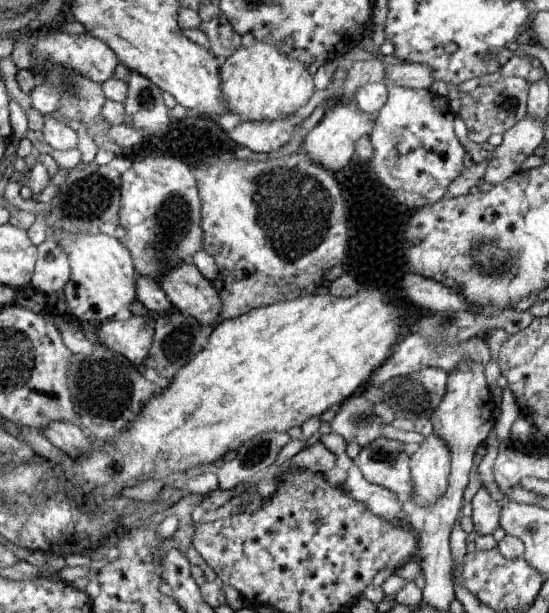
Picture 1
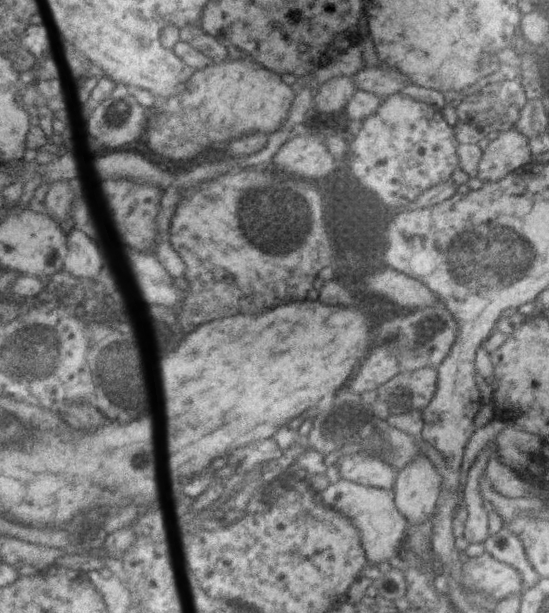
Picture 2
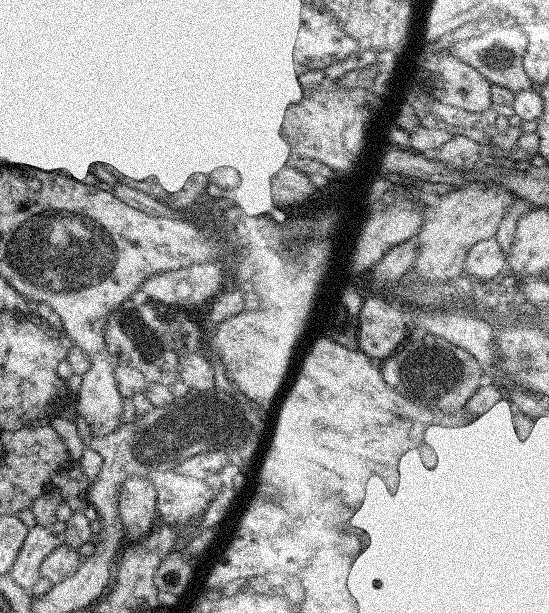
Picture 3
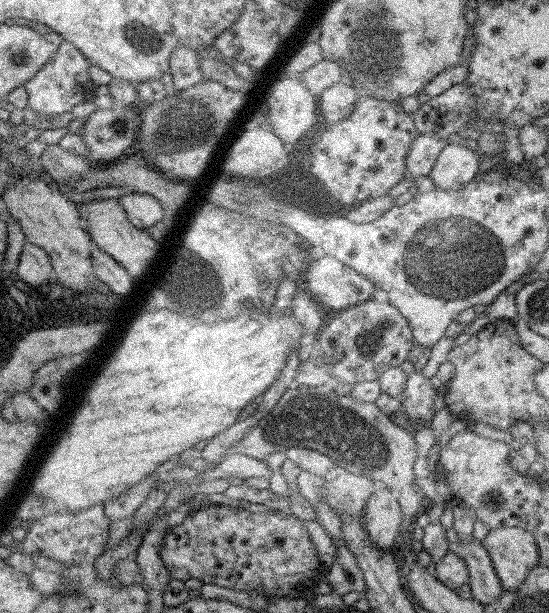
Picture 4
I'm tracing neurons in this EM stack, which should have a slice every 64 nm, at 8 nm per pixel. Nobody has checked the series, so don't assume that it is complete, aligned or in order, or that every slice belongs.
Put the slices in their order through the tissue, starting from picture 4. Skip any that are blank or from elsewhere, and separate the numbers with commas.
4, 3, 2, 1

